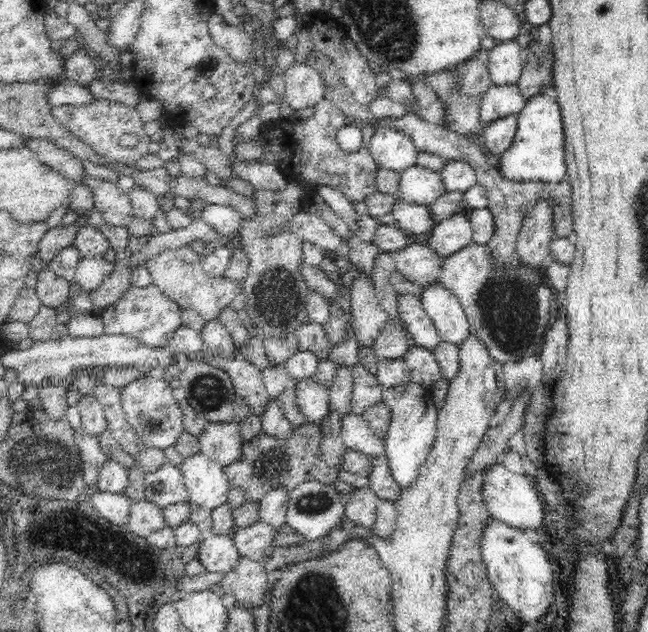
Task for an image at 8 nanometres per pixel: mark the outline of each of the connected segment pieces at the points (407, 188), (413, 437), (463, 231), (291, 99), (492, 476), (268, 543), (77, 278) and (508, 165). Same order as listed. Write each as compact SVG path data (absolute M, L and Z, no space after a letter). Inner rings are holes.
M417 165L401 173L397 198L412 205L432 204L446 194L441 174Z
M412 381L394 388L382 388L382 398L391 410L391 423L387 435L383 438L387 463L399 488L408 488L422 473L434 444L438 409L431 399L430 389Z
M461 212L437 222L430 231L429 247L445 258L462 250L473 239L470 219Z
M292 64L283 72L285 105L289 110L314 108L326 96L326 82L316 69L306 64Z
M501 459L485 468L481 491L486 507L495 520L522 531L529 528L536 531L536 528L542 526L545 511L542 497L537 492L533 479L506 469Z
M258 522L253 526L234 531L231 538L242 557L258 554L258 552L262 554L264 552L261 555L262 559L270 555L274 550L272 540L274 540L277 532L278 530L272 529L270 525Z
M84 258L75 270L72 282L76 283L82 290L82 293L88 295L98 288L104 282L104 279L113 271L114 262L104 261L104 259Z
M553 94L534 96L527 100L517 115L517 129L512 144L500 155L498 171L516 182L544 182L553 184L566 180L565 136L562 111Z

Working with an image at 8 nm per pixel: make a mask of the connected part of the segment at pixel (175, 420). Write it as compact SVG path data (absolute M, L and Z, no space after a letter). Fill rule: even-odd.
M150 374L130 381L130 384L123 386L121 401L126 420L140 438L139 442L145 446L163 450L172 446L185 430L181 408L165 377Z

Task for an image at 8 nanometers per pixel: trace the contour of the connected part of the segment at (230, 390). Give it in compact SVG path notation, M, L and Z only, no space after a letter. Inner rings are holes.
M193 359L181 372L180 381L186 390L185 400L210 423L236 420L233 404L237 396L232 379L225 370L214 368L205 360Z

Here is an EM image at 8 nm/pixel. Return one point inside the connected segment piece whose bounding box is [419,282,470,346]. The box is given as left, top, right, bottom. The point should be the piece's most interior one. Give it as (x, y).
(443, 307)

